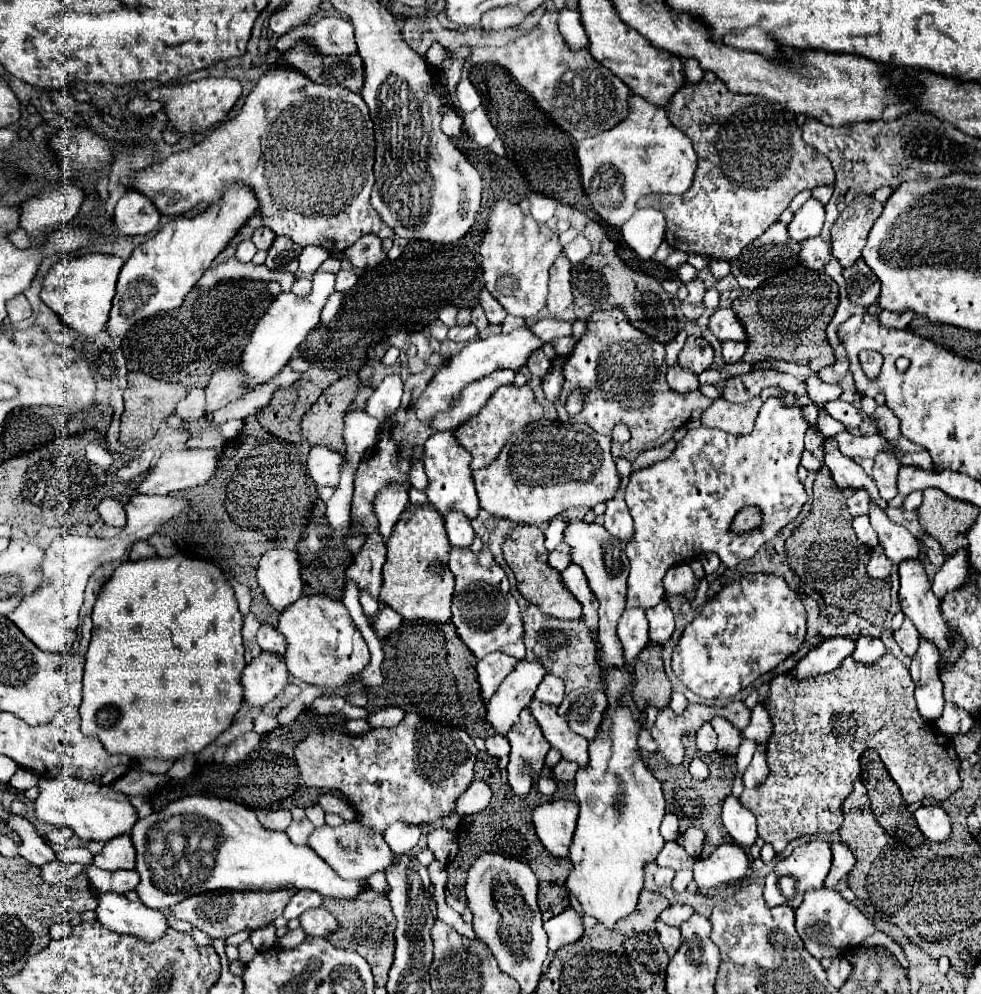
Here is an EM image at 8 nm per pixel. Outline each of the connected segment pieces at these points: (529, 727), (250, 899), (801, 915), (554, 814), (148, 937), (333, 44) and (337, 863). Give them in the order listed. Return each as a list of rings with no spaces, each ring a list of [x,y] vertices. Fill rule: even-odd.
[[[528,709],[520,713],[520,721],[516,723],[516,727],[508,731],[508,741],[512,745],[508,781],[516,795],[526,795],[532,787],[532,779],[540,775],[544,757],[551,745],[542,735],[542,729]]]
[[[278,889],[278,891],[210,891],[210,893],[198,893],[194,897],[188,897],[180,901],[172,911],[176,919],[190,921],[194,927],[202,929],[208,937],[226,939],[228,935],[234,935],[238,931],[254,931],[260,927],[270,925],[276,917],[282,915],[284,907],[288,905],[290,897],[296,893],[296,889]]]
[[[820,887],[818,891],[806,891],[804,901],[796,909],[796,931],[804,943],[804,949],[812,957],[824,961],[840,957],[846,951],[858,947],[866,937],[870,937],[878,929],[858,911],[854,903],[848,903],[838,891]]]
[[[550,801],[534,809],[534,829],[542,845],[554,857],[568,857],[568,847],[576,829],[578,805],[574,801]]]
[[[100,893],[96,919],[110,931],[136,935],[144,941],[158,941],[168,925],[160,911],[146,907],[142,901],[128,901],[122,893]]]
[[[324,17],[316,23],[298,27],[276,41],[276,49],[280,53],[286,53],[294,43],[298,41],[310,41],[310,47],[318,55],[354,55],[356,43],[354,43],[354,27],[346,19],[336,17]]]
[[[344,821],[338,827],[322,825],[318,827],[310,839],[308,845],[344,879],[366,879],[368,875],[376,871],[386,871],[392,865],[392,851],[386,845],[384,837],[376,831],[370,831],[368,827],[362,827],[356,821]]]

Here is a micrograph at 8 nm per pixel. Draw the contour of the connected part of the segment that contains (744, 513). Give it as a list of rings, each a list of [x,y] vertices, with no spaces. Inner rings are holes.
[[[744,507],[736,515],[736,519],[732,523],[732,531],[734,533],[746,533],[750,529],[756,529],[760,525],[760,521],[762,521],[762,515],[760,515],[758,507]]]

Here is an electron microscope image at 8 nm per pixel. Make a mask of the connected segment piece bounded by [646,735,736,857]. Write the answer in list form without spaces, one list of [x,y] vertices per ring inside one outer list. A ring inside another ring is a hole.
[[[684,735],[682,743],[686,747],[684,763],[674,767],[674,765],[666,763],[666,759],[664,759],[664,761],[646,761],[646,767],[662,783],[662,791],[664,791],[664,799],[666,799],[666,811],[674,813],[680,819],[680,831],[686,831],[688,827],[704,829],[706,841],[704,841],[704,849],[702,849],[700,857],[706,857],[714,851],[714,847],[718,847],[722,843],[732,843],[732,839],[728,837],[728,833],[720,821],[720,807],[732,789],[732,781],[736,777],[736,761],[732,755],[722,755],[718,751],[716,753],[700,753],[698,749],[690,751],[690,735]],[[694,757],[700,757],[706,763],[706,767],[710,769],[710,775],[706,781],[698,781],[690,775],[688,765]]]

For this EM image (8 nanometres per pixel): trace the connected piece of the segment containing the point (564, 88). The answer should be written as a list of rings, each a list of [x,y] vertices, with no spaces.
[[[546,11],[536,29],[506,47],[474,47],[464,65],[464,77],[468,77],[468,71],[476,65],[508,69],[508,73],[512,73],[512,77],[538,101],[538,105],[574,139],[586,139],[608,131],[628,115],[628,85],[624,85],[610,69],[600,65],[588,49],[570,51],[570,47],[566,47],[566,41],[558,31],[556,11]]]

